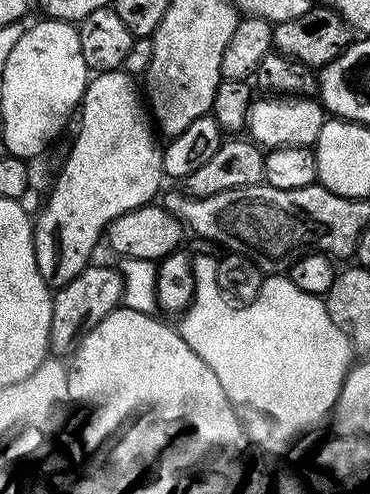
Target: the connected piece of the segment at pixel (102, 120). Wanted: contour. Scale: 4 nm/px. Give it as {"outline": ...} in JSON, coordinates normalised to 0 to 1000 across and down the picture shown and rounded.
{"outline":[[[332,144],[265,148],[241,162],[222,211],[211,221],[216,263],[195,285],[195,304],[141,374],[141,393],[119,415],[119,425],[92,447],[86,482],[103,549],[130,583],[149,589],[200,565],[251,526],[249,510],[259,494],[273,494],[292,453],[341,427],[403,413],[432,383],[432,366],[446,364],[443,312],[435,296],[422,296],[424,271],[416,245],[395,219],[392,198],[354,154]]]}

